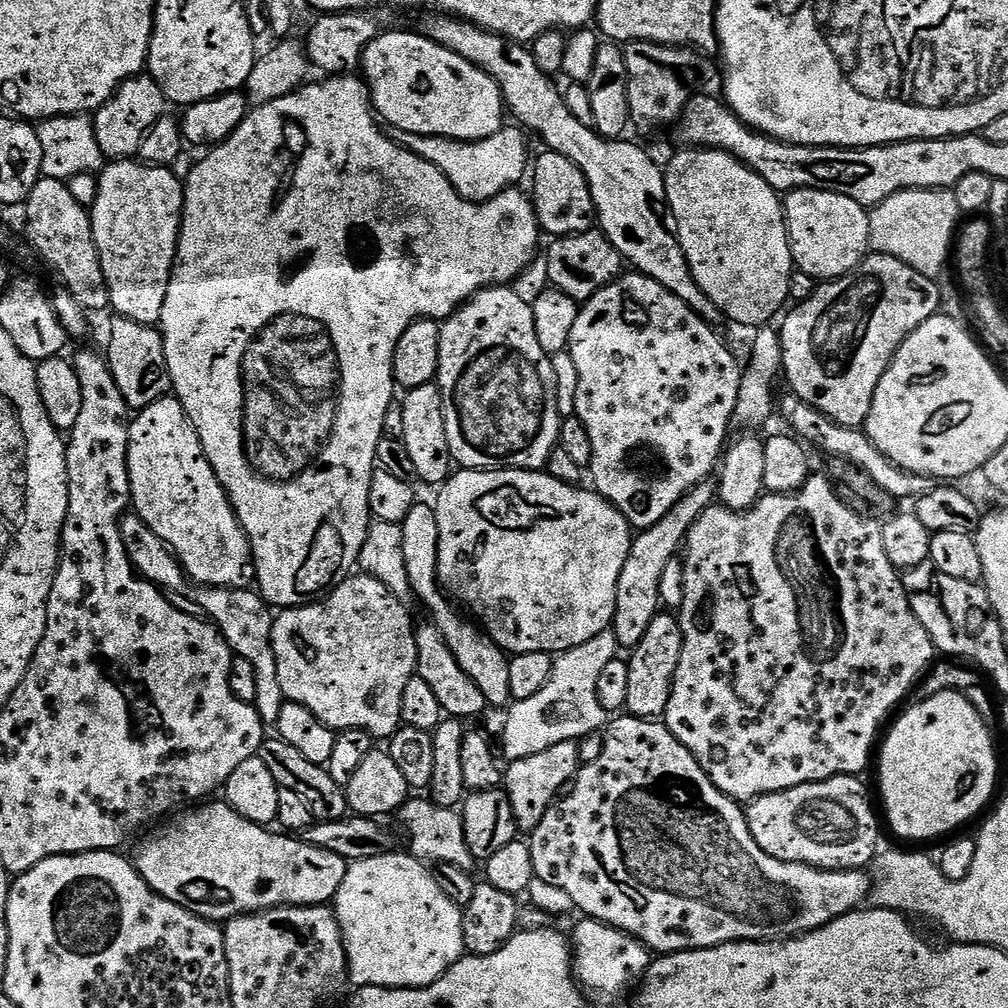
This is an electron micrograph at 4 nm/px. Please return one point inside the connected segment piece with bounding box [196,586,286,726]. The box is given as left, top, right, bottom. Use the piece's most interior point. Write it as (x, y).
(239, 616)

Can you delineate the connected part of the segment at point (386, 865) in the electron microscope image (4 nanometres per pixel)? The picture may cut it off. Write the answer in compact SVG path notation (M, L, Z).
M404 850L353 860L334 901L348 959L348 978L356 988L425 988L465 955L461 905L450 902L434 882L425 861Z

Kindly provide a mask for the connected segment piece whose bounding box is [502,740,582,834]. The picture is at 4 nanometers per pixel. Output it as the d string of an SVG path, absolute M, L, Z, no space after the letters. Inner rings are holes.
M574 740L558 742L558 746L549 746L539 754L530 754L530 758L513 760L503 769L502 787L510 798L516 827L521 833L533 832L538 822L542 822L548 807L556 803L558 795L565 791L566 785L580 771L580 747L581 745Z

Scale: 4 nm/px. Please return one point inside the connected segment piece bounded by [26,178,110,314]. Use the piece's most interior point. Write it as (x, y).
(60, 229)

